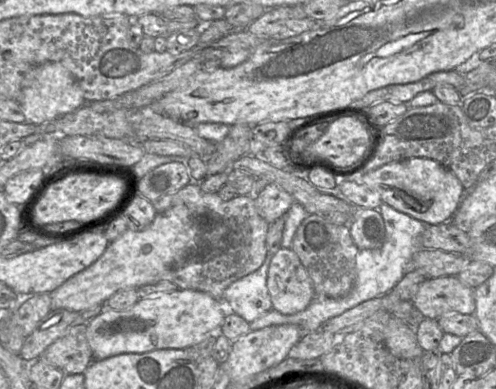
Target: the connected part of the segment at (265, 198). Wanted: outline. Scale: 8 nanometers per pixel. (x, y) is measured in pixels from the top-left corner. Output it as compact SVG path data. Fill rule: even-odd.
M269 183L254 199L259 215L269 224L284 216L294 198L275 183Z

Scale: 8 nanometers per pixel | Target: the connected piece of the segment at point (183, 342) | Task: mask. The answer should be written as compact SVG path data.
M178 289L139 299L126 310L103 310L87 323L86 337L94 360L159 349L184 350L220 332L224 318L222 299L217 300L205 292Z

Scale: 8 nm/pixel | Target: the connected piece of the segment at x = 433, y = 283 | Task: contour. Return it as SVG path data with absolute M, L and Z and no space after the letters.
M457 276L426 279L411 303L423 318L435 320L450 314L473 314L476 309L474 288L464 285Z

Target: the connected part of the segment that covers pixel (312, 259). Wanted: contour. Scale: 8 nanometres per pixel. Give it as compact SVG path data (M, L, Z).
M309 214L296 230L291 249L308 271L316 295L340 298L351 291L356 279L355 259L359 249L348 226L332 224L319 214Z

